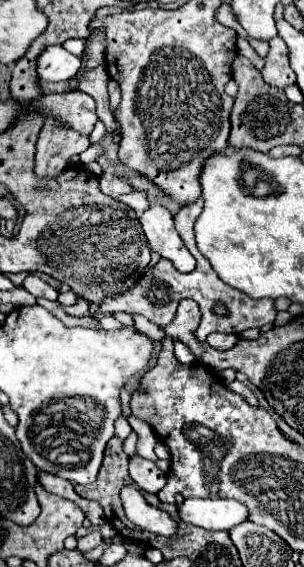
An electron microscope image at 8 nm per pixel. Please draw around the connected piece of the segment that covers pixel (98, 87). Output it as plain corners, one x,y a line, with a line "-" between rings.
105,66
101,68
95,68
93,72
85,74
81,84
79,84
79,90
91,94
97,102
97,116
99,120
105,124
107,132
111,136
117,134
117,122
113,118
113,112
111,112
111,106
109,106
109,94
107,94
107,80
109,80
109,74
105,70

